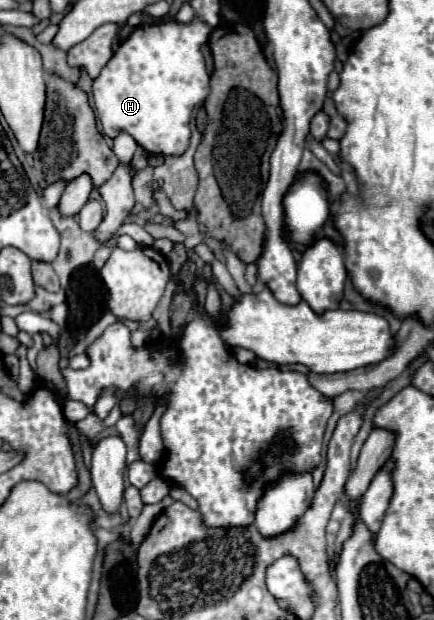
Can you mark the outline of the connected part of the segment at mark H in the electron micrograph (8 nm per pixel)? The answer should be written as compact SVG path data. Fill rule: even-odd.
M197 17L189 25L177 21L157 21L135 27L131 35L119 43L111 61L93 81L95 115L101 121L103 135L115 139L119 133L127 133L151 155L183 155L191 139L191 111L209 95L209 73L205 69L205 59L199 49L201 43L209 39L209 33L211 27L201 23Z

